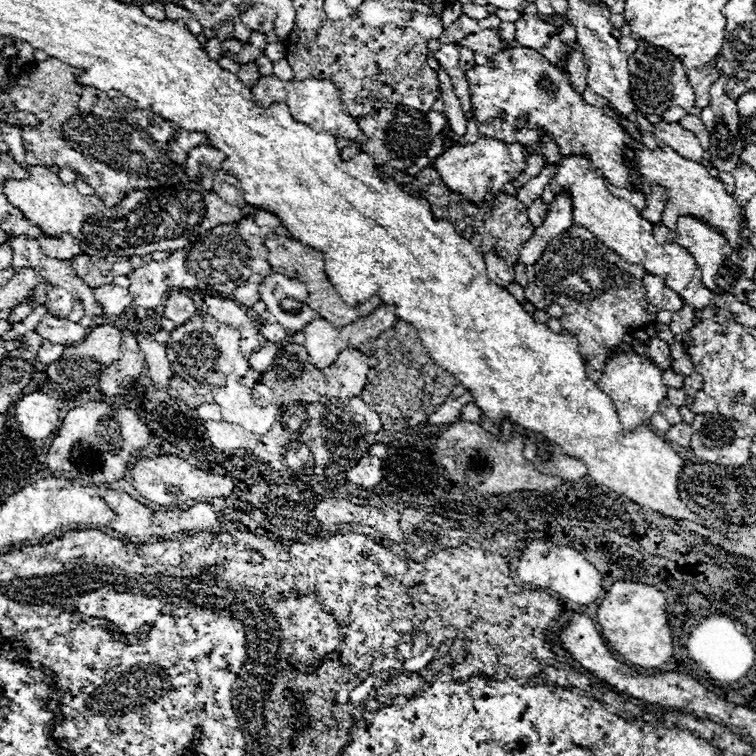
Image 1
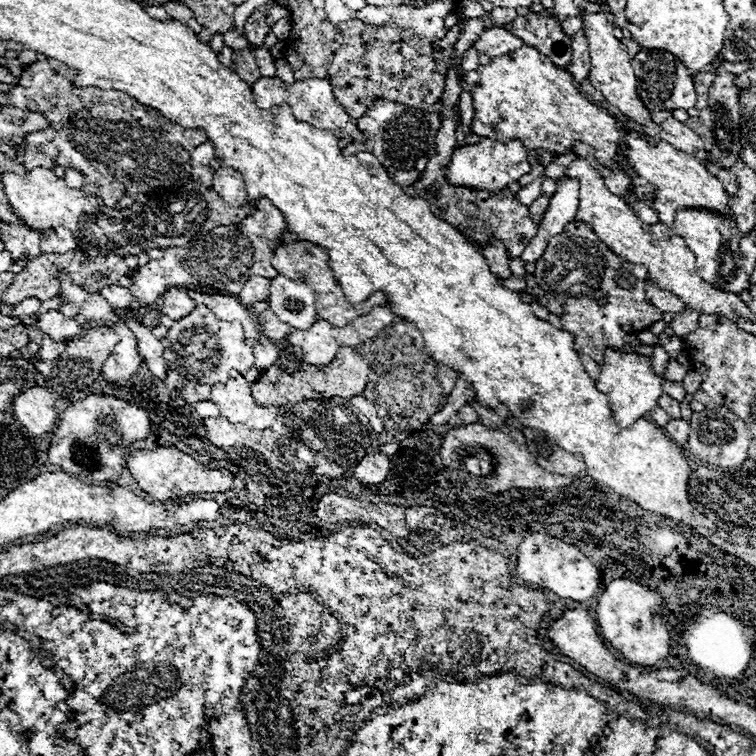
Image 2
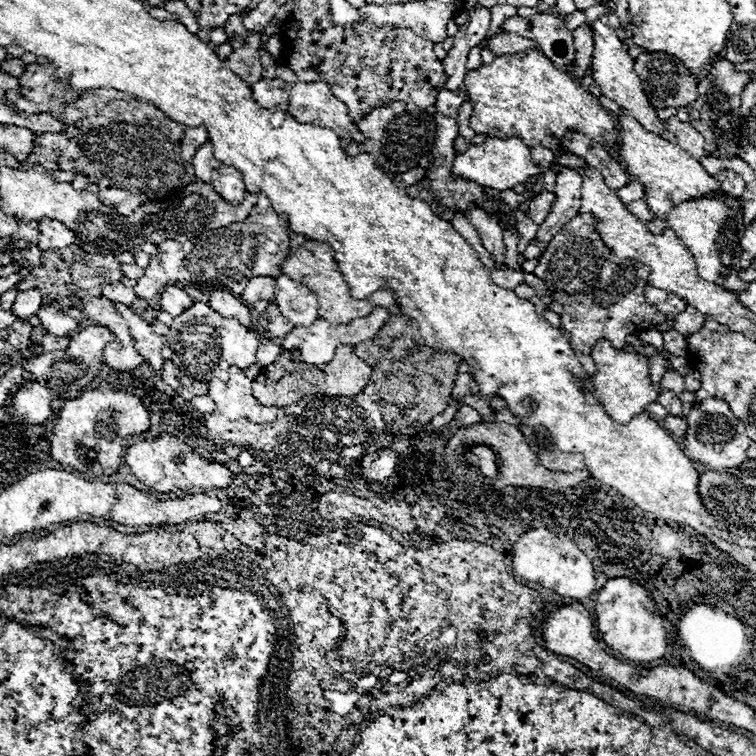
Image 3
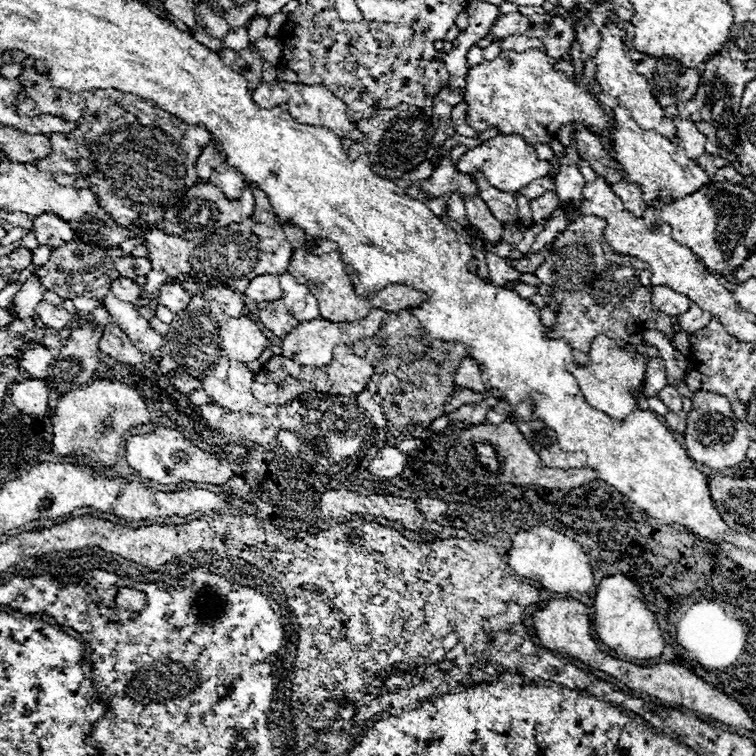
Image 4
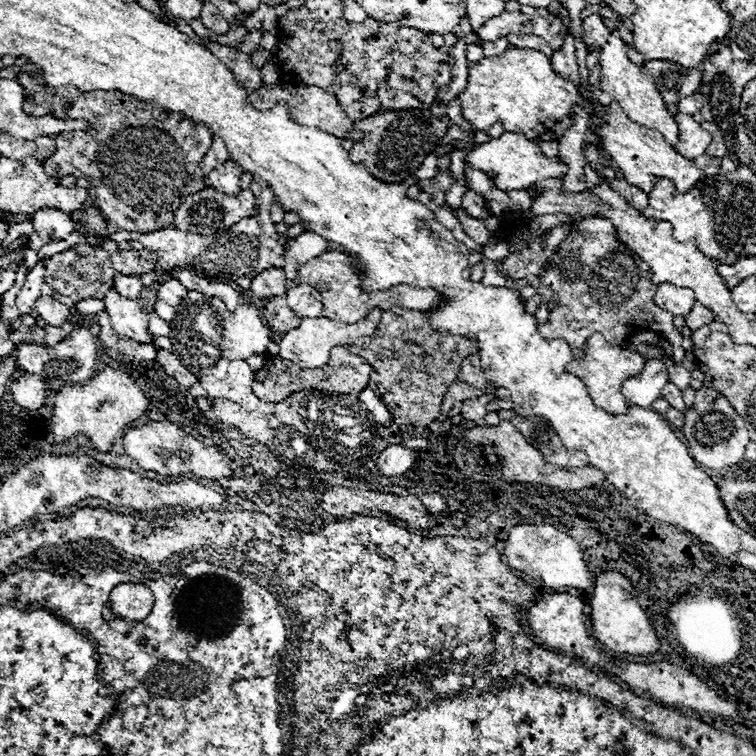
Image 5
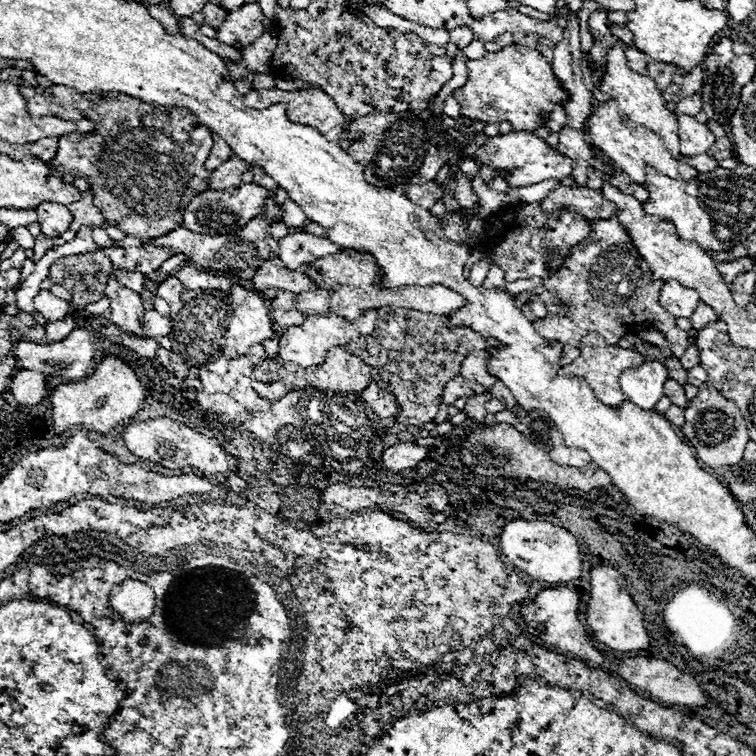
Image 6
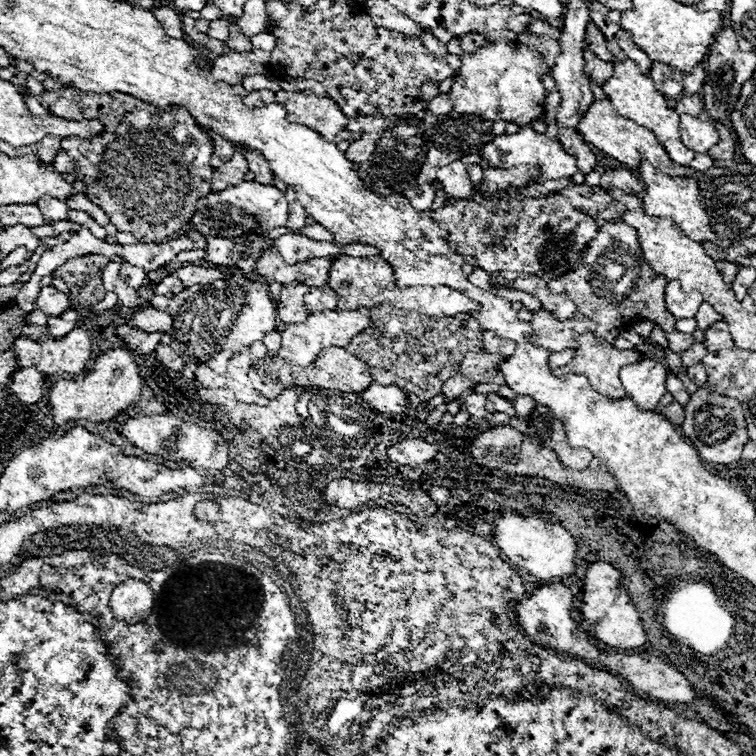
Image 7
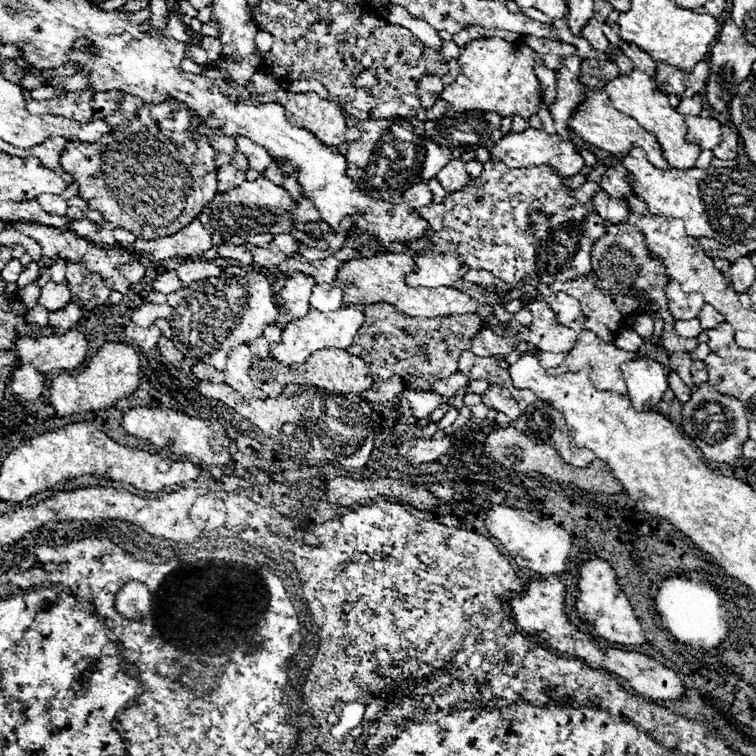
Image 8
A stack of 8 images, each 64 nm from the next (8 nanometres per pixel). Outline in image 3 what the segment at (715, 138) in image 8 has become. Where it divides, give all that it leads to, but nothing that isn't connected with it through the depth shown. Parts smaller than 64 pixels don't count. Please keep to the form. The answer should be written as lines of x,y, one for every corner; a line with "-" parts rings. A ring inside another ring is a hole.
676,116
668,118
666,122
668,122
668,134
664,134
666,140
672,140
674,144
678,144
682,150
686,150
696,160
706,156
704,136
698,130
694,130
688,122
678,120

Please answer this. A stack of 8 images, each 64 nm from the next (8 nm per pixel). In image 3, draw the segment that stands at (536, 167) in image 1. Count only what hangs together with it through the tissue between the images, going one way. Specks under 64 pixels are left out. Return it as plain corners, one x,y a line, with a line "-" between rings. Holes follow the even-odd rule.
536,146
536,148
532,148
532,160
534,160
542,170
548,170
550,164
552,164
556,158
554,158
554,152
552,152
550,148

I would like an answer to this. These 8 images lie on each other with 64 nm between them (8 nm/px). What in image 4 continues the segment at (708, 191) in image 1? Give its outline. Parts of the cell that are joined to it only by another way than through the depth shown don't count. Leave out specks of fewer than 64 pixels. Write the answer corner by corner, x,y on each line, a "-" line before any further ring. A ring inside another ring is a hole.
622,106
612,108
610,140
612,140
614,158
626,174
624,180
640,186
646,204
656,200
658,194
662,202
672,202
672,198
682,198
684,194
692,194
692,190
698,190
698,186
710,182
710,176
694,160
684,156
684,150
680,150
676,144
672,144
668,138
664,138
654,130
642,130
628,116
628,110
624,110

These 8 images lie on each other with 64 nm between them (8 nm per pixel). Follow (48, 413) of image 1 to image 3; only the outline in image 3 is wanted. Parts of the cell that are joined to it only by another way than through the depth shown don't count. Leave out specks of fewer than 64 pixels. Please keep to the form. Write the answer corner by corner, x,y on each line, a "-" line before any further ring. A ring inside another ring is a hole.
26,382
12,394
16,414
30,424
44,424
52,416
50,390
38,382

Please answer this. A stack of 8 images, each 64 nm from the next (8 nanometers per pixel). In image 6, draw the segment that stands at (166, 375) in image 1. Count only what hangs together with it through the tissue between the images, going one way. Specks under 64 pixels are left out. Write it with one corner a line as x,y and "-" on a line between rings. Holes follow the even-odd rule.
116,270
110,272
106,282
106,296
110,296
110,320
120,326
124,332
142,334
142,328
138,324
138,318
144,314
142,298
136,292
130,292
128,288
120,285
116,280

